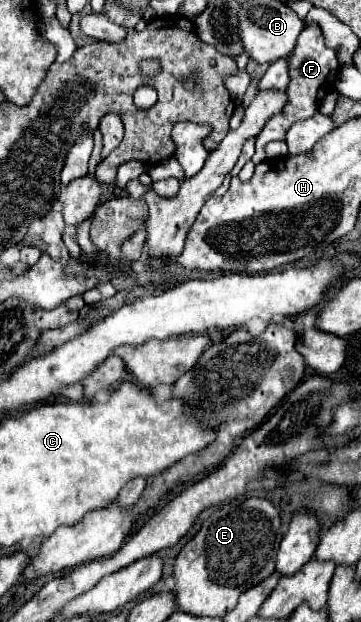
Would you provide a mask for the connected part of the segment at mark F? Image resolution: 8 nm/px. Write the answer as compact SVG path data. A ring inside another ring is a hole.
M309 24L301 36L297 38L297 44L295 44L295 50L291 52L291 56L287 58L289 62L289 86L287 86L287 104L283 106L281 112L277 112L267 124L265 128L261 130L259 136L257 136L255 154L252 161L255 165L260 164L266 160L265 145L270 141L284 141L287 130L295 124L295 122L301 122L301 120L307 120L311 116L315 116L319 112L319 106L321 106L321 100L325 98L325 94L333 88L335 80L337 80L337 74L341 70L341 64L339 64L339 58L337 58L337 50L329 50L325 44L323 44L323 36L321 36L321 28L319 24Z

